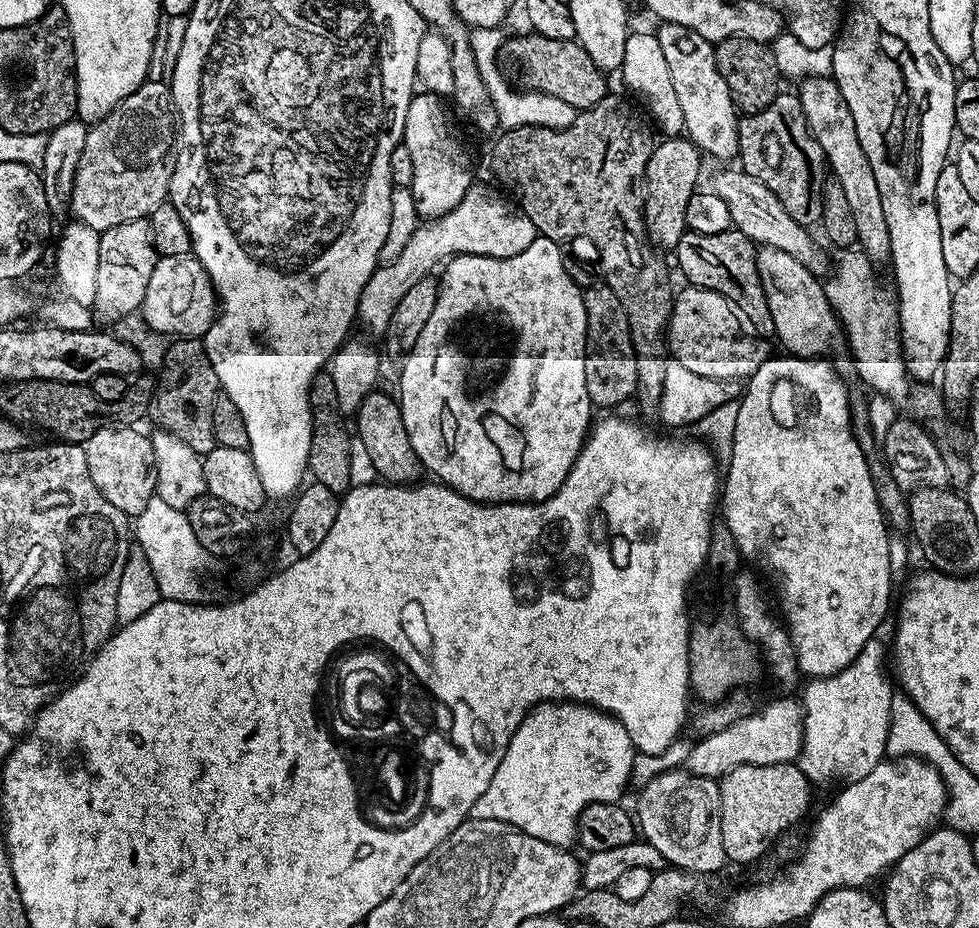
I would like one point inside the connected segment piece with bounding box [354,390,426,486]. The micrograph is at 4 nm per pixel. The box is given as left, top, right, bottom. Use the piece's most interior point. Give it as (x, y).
(379, 425)

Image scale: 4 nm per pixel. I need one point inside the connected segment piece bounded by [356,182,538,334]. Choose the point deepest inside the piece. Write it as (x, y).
(485, 223)

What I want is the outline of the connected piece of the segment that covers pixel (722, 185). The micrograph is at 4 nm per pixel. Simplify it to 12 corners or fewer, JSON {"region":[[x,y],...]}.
{"region":[[732,166],[710,188],[732,228],[817,274],[830,263],[811,231],[758,178]]}

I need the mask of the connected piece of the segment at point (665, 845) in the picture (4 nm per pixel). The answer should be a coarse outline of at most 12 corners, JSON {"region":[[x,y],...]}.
{"region":[[687,770],[641,790],[639,831],[671,867],[728,860],[720,785]]}

